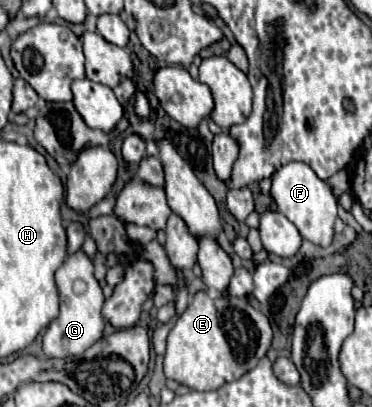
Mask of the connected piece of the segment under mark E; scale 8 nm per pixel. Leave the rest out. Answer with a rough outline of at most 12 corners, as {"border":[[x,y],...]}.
{"border":[[194,295],[168,335],[164,373],[214,391],[270,349],[246,299]]}

